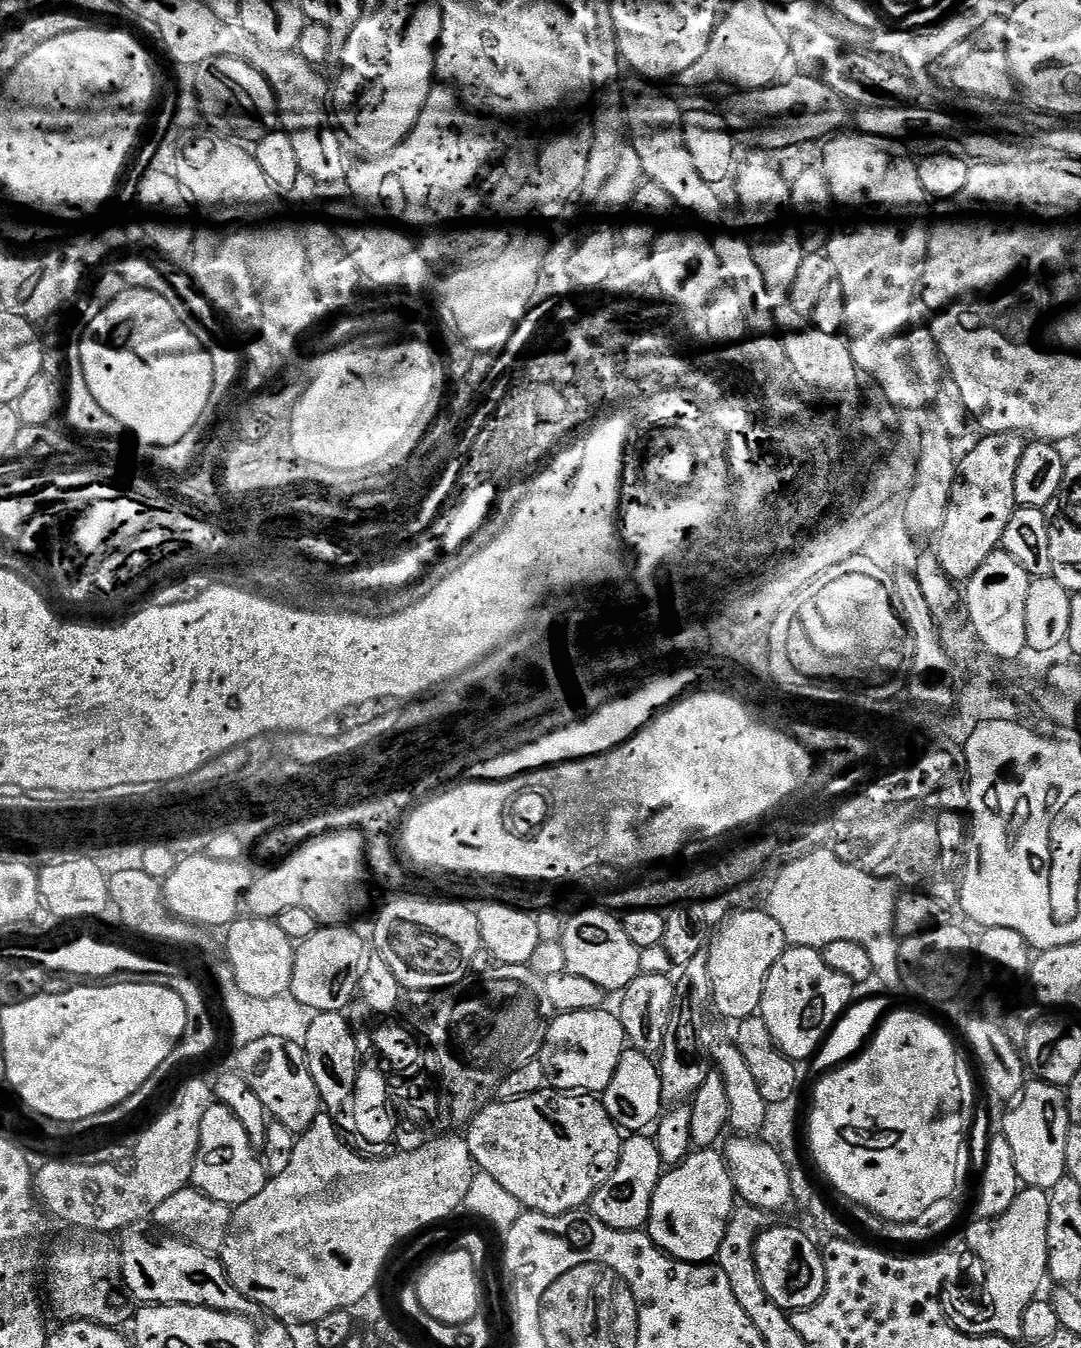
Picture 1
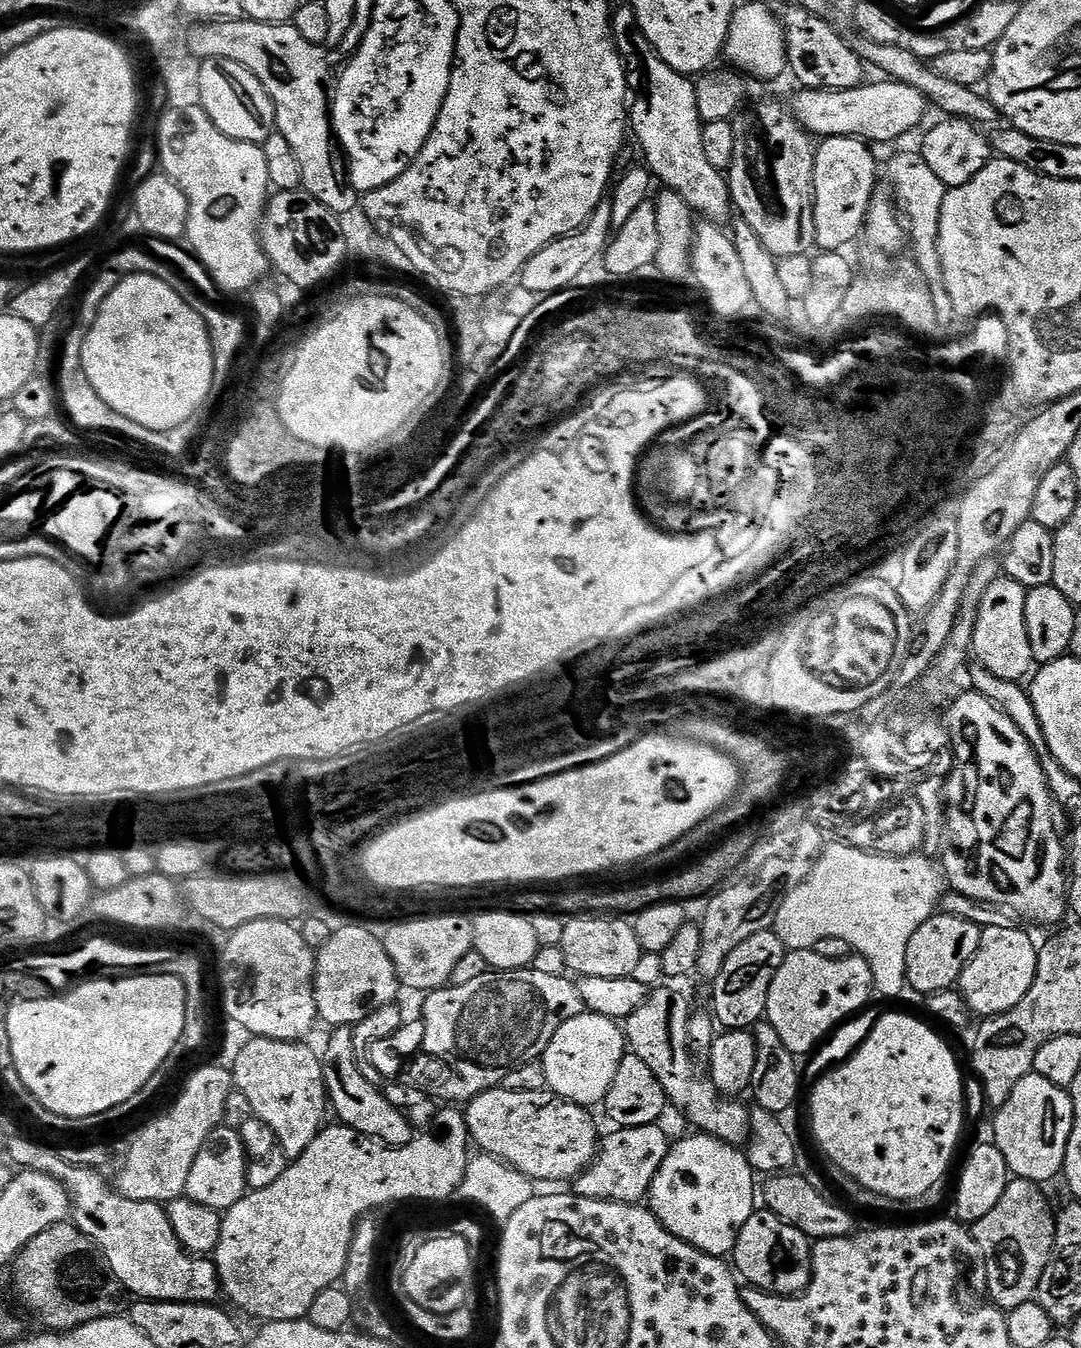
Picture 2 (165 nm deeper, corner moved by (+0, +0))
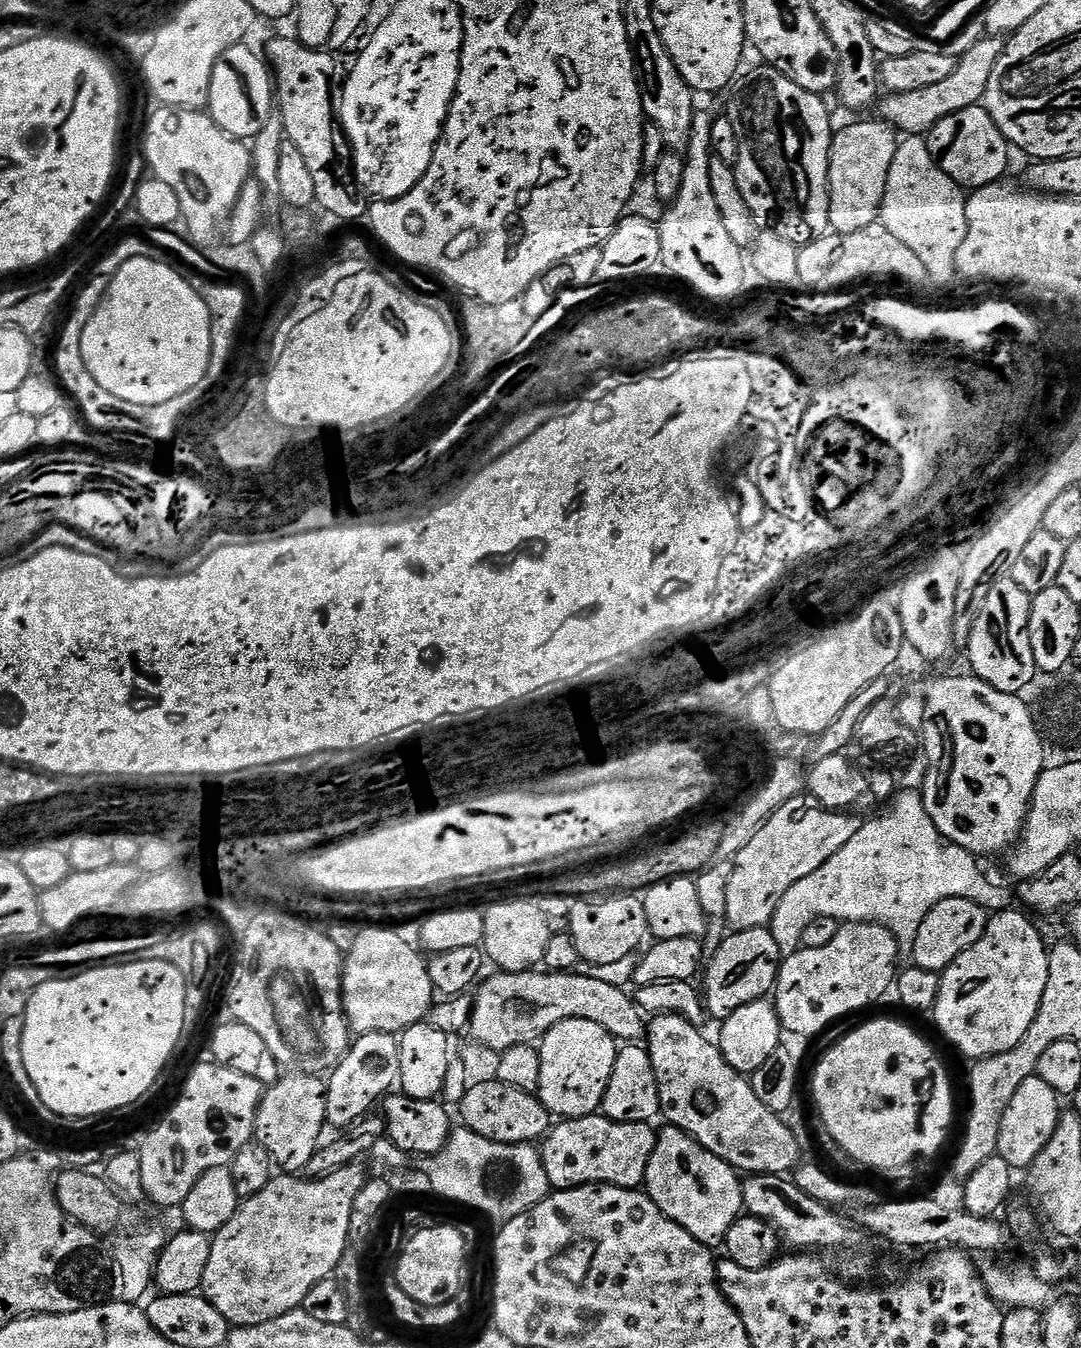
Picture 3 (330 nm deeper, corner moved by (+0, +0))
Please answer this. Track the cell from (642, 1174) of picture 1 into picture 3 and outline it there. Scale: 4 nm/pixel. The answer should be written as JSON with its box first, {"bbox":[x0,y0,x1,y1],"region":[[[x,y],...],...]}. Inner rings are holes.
{"bbox":[540,1114,658,1190],"region":[[[593,1114],[591,1116],[583,1116],[577,1120],[561,1119],[557,1124],[560,1125],[558,1125],[557,1128],[555,1125],[555,1127],[553,1127],[551,1131],[549,1131],[547,1135],[543,1137],[542,1147],[540,1148],[540,1157],[546,1166],[546,1178],[548,1179],[549,1185],[551,1185],[553,1189],[563,1190],[565,1188],[580,1188],[584,1184],[612,1184],[616,1188],[630,1188],[636,1190],[644,1184],[644,1175],[650,1166],[650,1158],[654,1154],[654,1146],[656,1145],[656,1137],[658,1135],[657,1129],[652,1129],[653,1125],[651,1123],[623,1124],[622,1122],[614,1122],[603,1114]]]}

